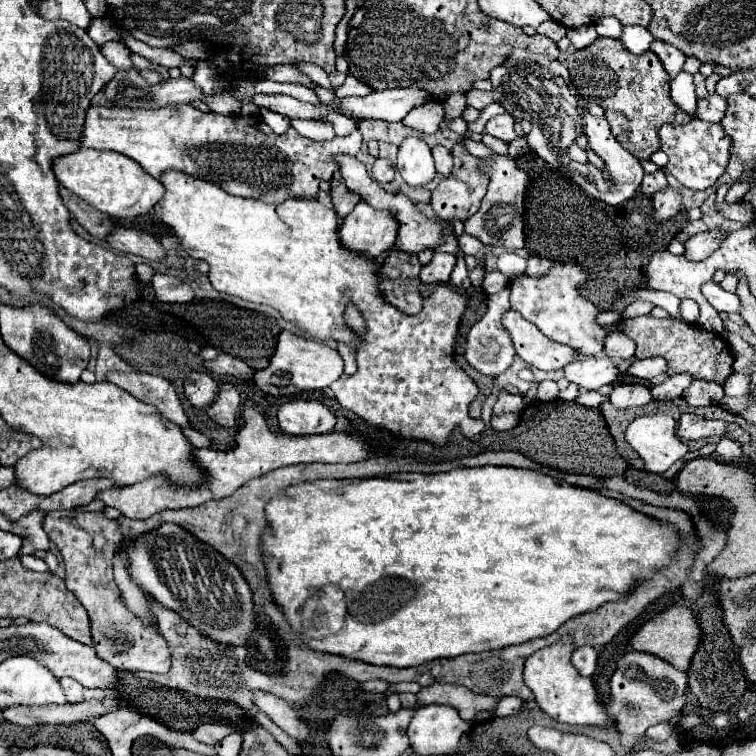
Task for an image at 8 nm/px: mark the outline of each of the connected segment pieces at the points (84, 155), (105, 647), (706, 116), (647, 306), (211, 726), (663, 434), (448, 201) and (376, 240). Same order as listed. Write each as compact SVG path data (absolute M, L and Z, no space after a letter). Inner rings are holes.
M83 147L77 153L55 159L53 171L63 187L75 195L81 195L83 201L115 219L135 219L139 215L153 213L153 207L165 193L165 187L161 187L157 179L143 171L137 161L115 151L97 151Z
M53 511L45 517L43 529L63 557L67 571L67 589L89 611L93 627L93 647L97 655L121 671L167 673L171 667L167 641L155 627L145 629L141 621L119 601L117 585L113 581L113 555L123 539L123 535L119 533L119 525L101 513Z
M709 93L703 99L697 99L697 111L695 115L703 121L711 121L711 123L719 123L723 113L725 113L725 99L717 93Z
M635 301L635 303L631 303L623 311L623 317L641 317L641 315L647 315L651 309L653 309L651 303L647 303L647 301Z
M207 723L207 725L199 725L193 731L193 739L205 743L205 745L215 745L217 741L221 741L225 735L229 735L233 731L233 727L229 725L219 725L219 723Z
M645 415L643 419L631 421L625 431L625 439L641 455L641 459L645 461L645 469L651 473L665 473L675 461L689 453L687 443L677 437L677 423L669 415Z
M457 141L453 145L451 155L455 159L455 167L453 167L451 175L447 175L447 177L443 177L439 181L437 189L431 195L431 205L433 205L435 213L441 219L445 219L445 221L449 221L449 219L461 219L461 221L465 221L467 217L471 217L479 209L481 199L485 197L485 191L489 187L489 175L485 171L481 171L483 159L473 157L471 153L467 153L463 141Z
M357 203L355 209L343 219L343 225L339 229L341 243L351 251L365 251L373 257L379 257L383 251L389 251L395 245L397 239L397 219L389 215L389 211L373 211L369 203Z

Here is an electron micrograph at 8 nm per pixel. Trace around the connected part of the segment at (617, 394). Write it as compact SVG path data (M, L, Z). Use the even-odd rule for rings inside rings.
M615 385L609 401L619 409L627 409L647 405L649 401L653 401L653 395L647 385Z

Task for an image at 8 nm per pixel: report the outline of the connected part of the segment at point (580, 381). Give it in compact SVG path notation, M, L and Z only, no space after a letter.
M585 357L565 367L565 377L577 383L581 389L597 391L605 385L613 385L619 377L617 365L607 357Z

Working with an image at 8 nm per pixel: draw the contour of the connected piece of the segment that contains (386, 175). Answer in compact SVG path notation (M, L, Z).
M377 159L373 165L373 179L379 183L391 183L395 177L395 167L389 159Z

